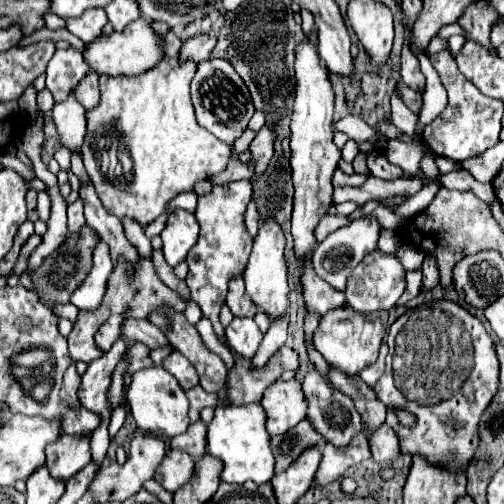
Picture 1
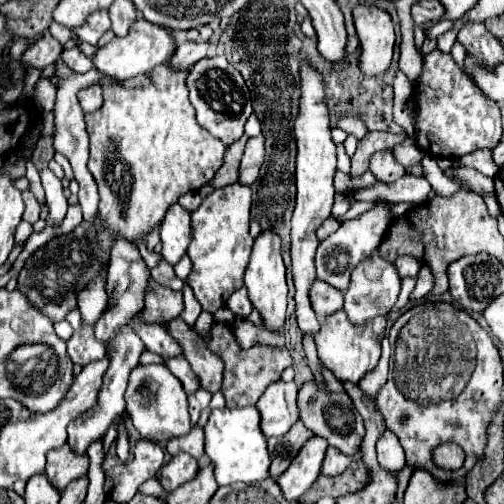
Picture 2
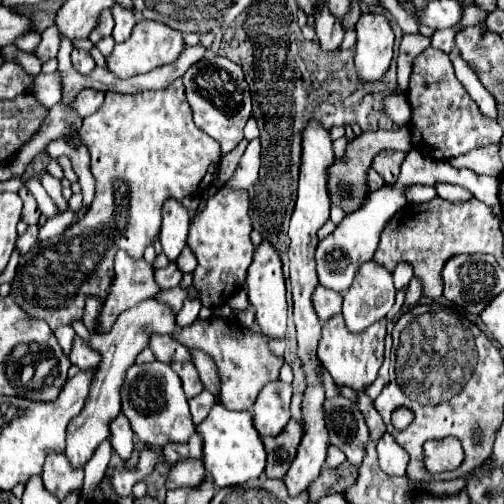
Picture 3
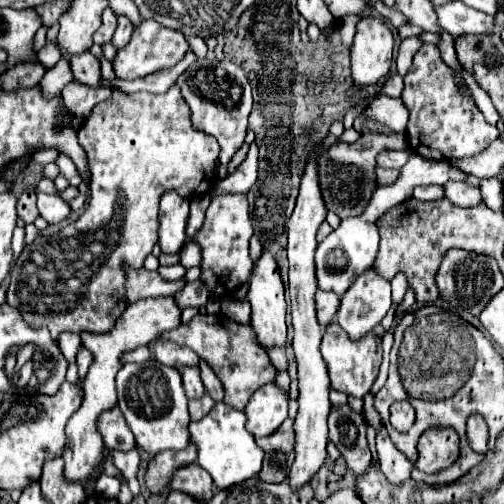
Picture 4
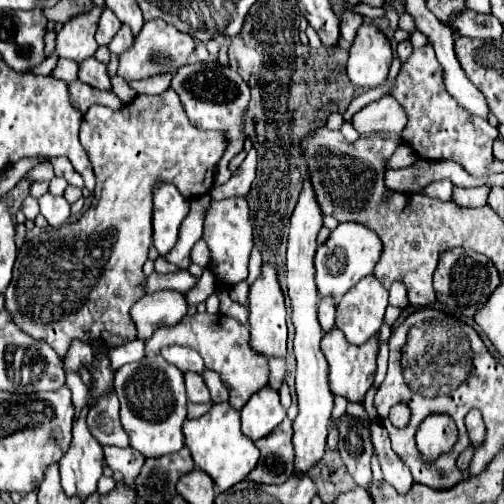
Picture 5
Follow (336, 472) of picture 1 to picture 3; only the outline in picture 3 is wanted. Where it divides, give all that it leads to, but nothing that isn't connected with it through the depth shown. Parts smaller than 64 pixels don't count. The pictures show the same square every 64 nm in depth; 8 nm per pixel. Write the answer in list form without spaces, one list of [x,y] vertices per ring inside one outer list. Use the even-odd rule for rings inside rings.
[[[334,446],[328,448],[328,458],[326,458],[326,466],[328,468],[338,468],[344,460],[346,460],[346,456],[338,448],[334,448]]]

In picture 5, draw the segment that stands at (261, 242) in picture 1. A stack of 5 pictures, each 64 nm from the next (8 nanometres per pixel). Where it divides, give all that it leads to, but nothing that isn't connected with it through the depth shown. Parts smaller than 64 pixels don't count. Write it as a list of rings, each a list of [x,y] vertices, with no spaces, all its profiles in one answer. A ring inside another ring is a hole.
[[[262,264],[260,276],[250,286],[250,346],[264,356],[286,356],[286,306],[276,268]]]

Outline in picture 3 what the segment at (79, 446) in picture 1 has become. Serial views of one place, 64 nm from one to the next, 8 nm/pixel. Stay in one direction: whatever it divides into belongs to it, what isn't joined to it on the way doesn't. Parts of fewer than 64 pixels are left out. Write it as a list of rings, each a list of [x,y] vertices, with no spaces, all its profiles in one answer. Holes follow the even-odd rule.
[[[48,454],[42,480],[44,486],[58,498],[64,500],[72,490],[78,490],[84,478],[82,468],[72,468],[64,454]]]

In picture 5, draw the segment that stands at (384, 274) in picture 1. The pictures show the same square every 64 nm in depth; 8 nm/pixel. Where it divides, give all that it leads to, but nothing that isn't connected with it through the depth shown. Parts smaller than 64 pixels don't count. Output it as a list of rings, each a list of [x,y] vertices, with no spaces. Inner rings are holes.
[[[366,276],[352,290],[348,290],[348,294],[338,302],[336,326],[346,334],[346,340],[350,344],[364,344],[370,336],[374,336],[380,330],[386,306],[388,306],[388,290],[374,276]]]

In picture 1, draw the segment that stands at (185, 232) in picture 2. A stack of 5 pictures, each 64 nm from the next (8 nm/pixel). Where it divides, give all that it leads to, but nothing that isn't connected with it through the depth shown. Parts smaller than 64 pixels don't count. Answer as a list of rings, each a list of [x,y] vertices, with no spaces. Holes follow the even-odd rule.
[[[174,210],[168,218],[166,228],[162,230],[162,242],[164,242],[164,256],[170,266],[180,264],[188,250],[196,244],[198,240],[198,222],[194,214],[186,210]]]

